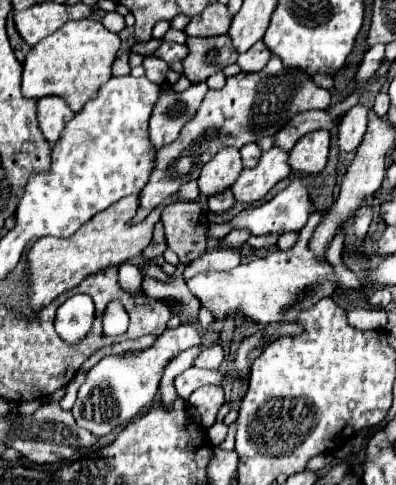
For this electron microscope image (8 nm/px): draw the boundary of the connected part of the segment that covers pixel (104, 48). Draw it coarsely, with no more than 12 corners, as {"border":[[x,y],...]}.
{"border":[[68,21],[28,51],[22,95],[78,113],[112,79],[118,33]]}

